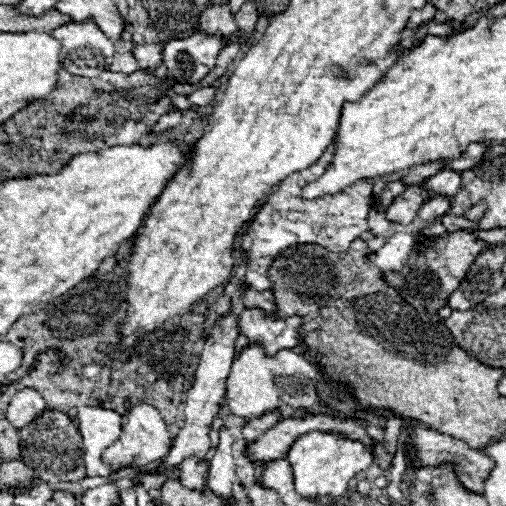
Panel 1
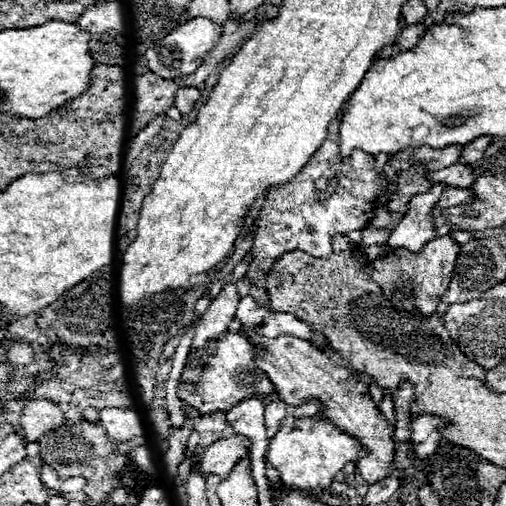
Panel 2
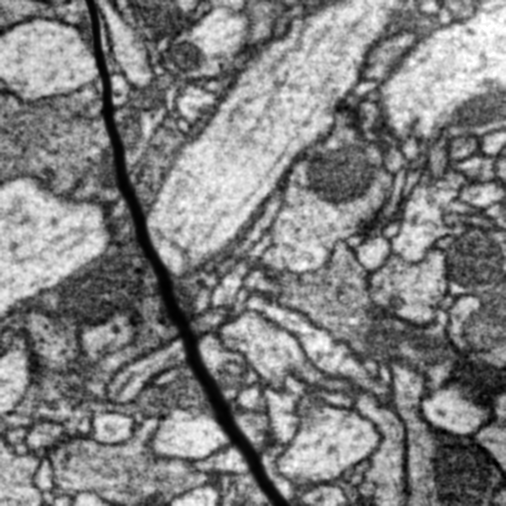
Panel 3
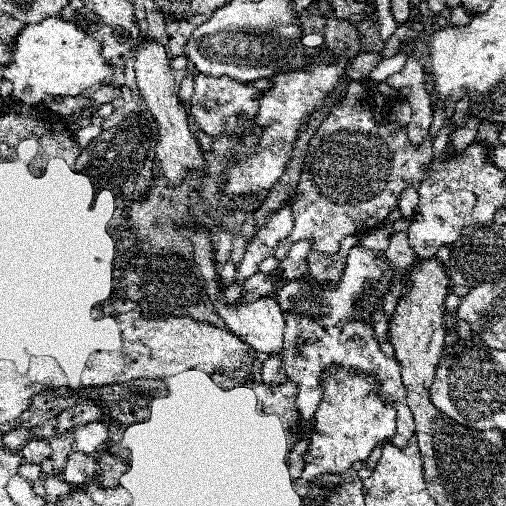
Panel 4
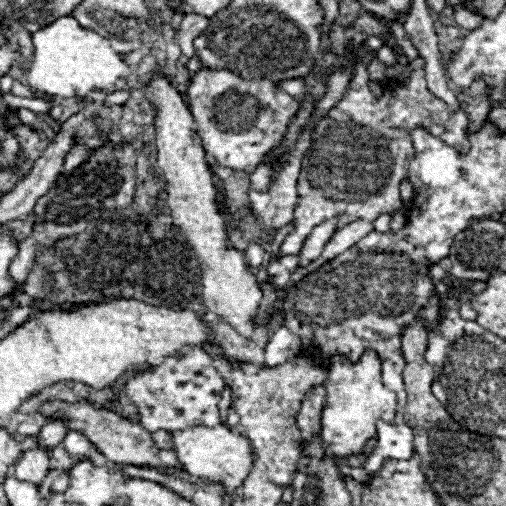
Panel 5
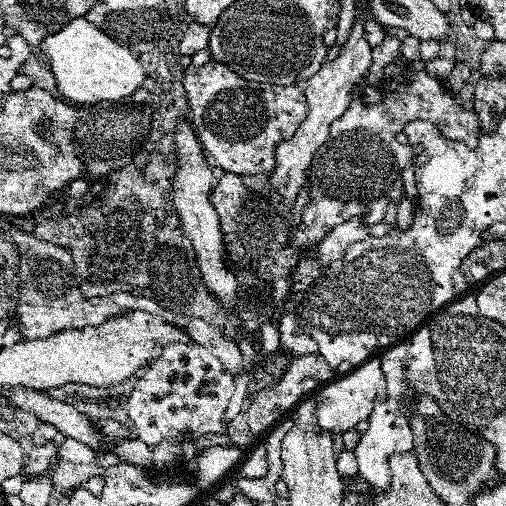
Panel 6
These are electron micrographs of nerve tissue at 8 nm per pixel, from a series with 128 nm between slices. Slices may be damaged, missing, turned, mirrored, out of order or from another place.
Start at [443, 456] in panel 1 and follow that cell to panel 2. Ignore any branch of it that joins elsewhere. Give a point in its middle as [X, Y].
[491, 478]

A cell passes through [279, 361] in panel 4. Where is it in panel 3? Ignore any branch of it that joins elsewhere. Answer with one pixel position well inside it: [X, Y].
[250, 398]

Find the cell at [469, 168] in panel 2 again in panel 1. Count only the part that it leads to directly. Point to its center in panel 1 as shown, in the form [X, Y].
[447, 183]

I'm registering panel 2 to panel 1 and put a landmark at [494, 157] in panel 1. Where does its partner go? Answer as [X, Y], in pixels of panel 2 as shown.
[485, 158]

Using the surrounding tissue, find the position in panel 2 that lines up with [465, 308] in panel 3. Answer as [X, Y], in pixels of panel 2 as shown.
[465, 307]

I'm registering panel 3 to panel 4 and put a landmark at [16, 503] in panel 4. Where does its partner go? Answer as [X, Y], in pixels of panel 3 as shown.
[27, 499]

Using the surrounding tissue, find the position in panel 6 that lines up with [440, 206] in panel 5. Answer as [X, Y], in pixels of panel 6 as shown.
[447, 217]

